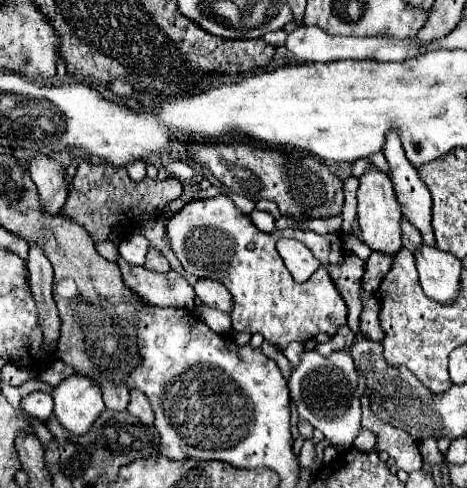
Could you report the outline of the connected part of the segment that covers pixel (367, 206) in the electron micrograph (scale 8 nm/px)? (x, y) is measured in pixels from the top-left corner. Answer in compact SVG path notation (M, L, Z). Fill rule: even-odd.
M377 167L369 169L365 175L361 175L357 201L359 201L357 221L359 221L359 227L361 227L361 239L373 251L379 251L379 253L385 253L385 255L395 255L401 249L401 227L399 227L401 207L399 207L395 193L393 193L391 179L383 171L379 171Z

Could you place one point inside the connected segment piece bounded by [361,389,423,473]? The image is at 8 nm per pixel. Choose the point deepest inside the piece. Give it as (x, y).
(403, 449)

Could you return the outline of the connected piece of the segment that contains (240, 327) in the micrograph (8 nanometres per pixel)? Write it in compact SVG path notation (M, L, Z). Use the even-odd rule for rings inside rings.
M217 195L213 199L195 199L179 209L167 221L167 239L187 273L205 273L203 277L221 281L229 289L233 295L230 317L235 331L261 333L265 341L285 349L291 341L305 343L321 331L333 337L347 323L347 305L323 267L323 263L343 261L343 241L337 233L317 235L301 229L263 233L227 195ZM281 237L299 239L321 261L321 267L307 283L295 283L279 257L275 243Z

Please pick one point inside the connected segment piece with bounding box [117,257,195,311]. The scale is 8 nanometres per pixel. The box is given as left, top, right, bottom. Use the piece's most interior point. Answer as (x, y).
(170, 289)

